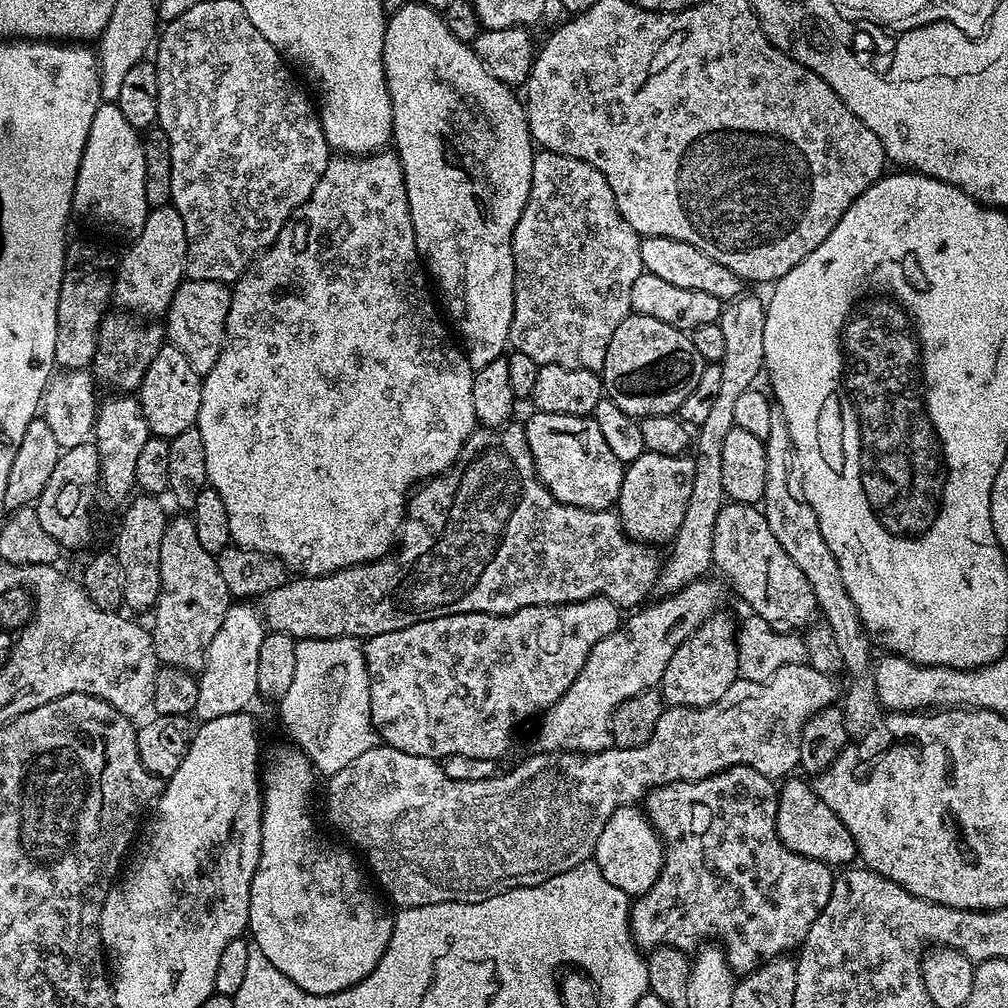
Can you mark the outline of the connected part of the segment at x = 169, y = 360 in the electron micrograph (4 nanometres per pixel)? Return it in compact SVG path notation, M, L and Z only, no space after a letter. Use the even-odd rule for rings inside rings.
M165 342L154 354L150 370L142 378L138 389L142 414L148 423L148 431L156 438L171 438L190 430L198 418L198 406L202 406L202 378L194 374L194 366L186 362L186 354Z

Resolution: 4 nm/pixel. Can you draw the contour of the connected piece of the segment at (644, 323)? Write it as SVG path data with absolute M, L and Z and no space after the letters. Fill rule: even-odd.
M629 314L614 330L614 338L610 338L610 346L606 346L606 362L602 369L604 391L607 399L618 406L618 410L626 410L626 414L637 418L646 416L671 416L679 413L682 402L690 398L690 390L698 386L698 378L702 378L705 360L694 347L691 335L674 326L666 326L666 322L658 322L658 318L646 318Z

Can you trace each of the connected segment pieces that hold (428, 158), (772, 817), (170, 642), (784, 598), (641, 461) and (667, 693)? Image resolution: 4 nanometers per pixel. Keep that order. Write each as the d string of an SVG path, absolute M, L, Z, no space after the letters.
M409 2L397 12L388 16L386 26L386 42L384 43L384 69L386 70L386 86L390 90L392 106L392 138L394 151L402 162L404 181L406 182L406 198L410 202L410 222L414 222L414 238L420 251L426 271L434 281L435 291L439 299L444 299L447 319L451 327L458 333L462 347L473 370L482 366L490 366L490 362L501 359L509 347L508 335L510 322L514 314L514 254L512 253L512 235L520 221L522 210L528 201L532 189L532 157L534 141L528 128L528 113L525 105L515 96L513 89L507 84L498 82L486 70L486 66L478 58L471 44L463 44L454 34L450 34L450 26L446 26L443 15L437 9L426 6L422 2Z
M734 764L727 768L725 772L716 772L713 776L707 776L701 780L679 780L673 784L666 784L662 788L655 789L643 801L643 811L652 824L656 835L666 842L666 847L664 850L664 865L659 878L654 882L654 886L646 894L635 897L630 904L632 938L636 941L637 948L651 950L672 944L678 950L691 953L693 950L699 949L705 942L719 942L728 957L729 966L736 974L747 974L755 970L758 965L773 960L775 956L783 956L799 949L800 945L804 943L806 934L810 934L810 926L814 926L818 914L822 914L826 902L830 902L834 872L829 865L823 864L821 860L811 860L809 856L792 852L780 841L776 829L776 811L778 810L779 797L777 785L769 776L758 774L758 770L753 768Z
M184 514L176 515L180 516L173 515L162 534L160 596L156 600L156 617L150 623L150 631L156 659L161 665L196 674L204 666L206 650L214 634L218 634L234 597L226 590L215 555L199 544L192 519Z
M726 502L722 510L718 510L718 522L714 522L712 563L730 588L732 583L733 590L752 607L751 611L763 618L775 632L795 633L813 623L818 612L814 590L810 590L806 574L790 562L790 554L782 550L778 538L774 538L770 530L770 522L766 522L757 505Z
M645 450L634 463L625 467L620 497L614 505L625 534L631 540L649 546L667 545L676 536L678 526L682 526L693 486L694 462L691 455L667 456Z
M727 611L716 612L678 650L674 650L674 658L670 658L670 666L666 666L666 674L662 674L658 691L664 698L665 705L674 708L705 708L726 690L740 676L738 666L737 621L727 616Z

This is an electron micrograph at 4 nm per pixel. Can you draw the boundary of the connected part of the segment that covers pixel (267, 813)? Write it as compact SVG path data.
M291 747L276 748L269 756L267 753L262 768L262 850L254 882L250 882L247 931L251 943L260 948L262 954L266 954L266 958L270 958L270 962L290 978L290 982L310 994L329 996L362 982L374 966L378 966L392 937L394 916L391 911L388 913L389 905L382 899L357 853L343 852L338 845L320 840L316 833L316 820L312 817L314 769L299 747Z

